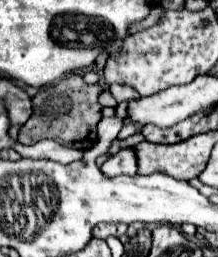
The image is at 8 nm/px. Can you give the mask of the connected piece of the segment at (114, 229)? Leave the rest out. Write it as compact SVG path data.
M101 223L94 227L92 233L96 233L94 235L95 238L106 240L108 237L120 237L120 235L124 235L127 229L128 225L126 223Z

